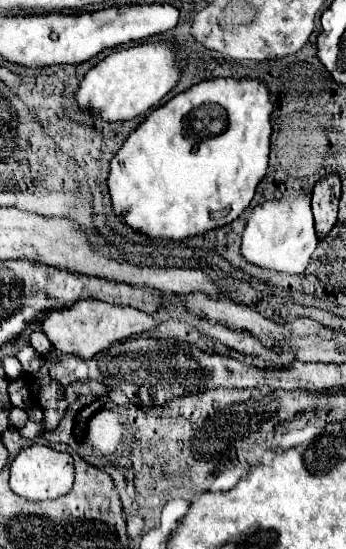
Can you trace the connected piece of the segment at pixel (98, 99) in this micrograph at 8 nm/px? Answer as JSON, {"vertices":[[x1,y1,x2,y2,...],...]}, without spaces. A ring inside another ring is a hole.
{"vertices":[[167,42,119,48,83,76,75,92,75,104,81,110,95,112,105,122,131,120,157,106,161,98,173,90,179,80,179,66,175,58,175,46]]}

